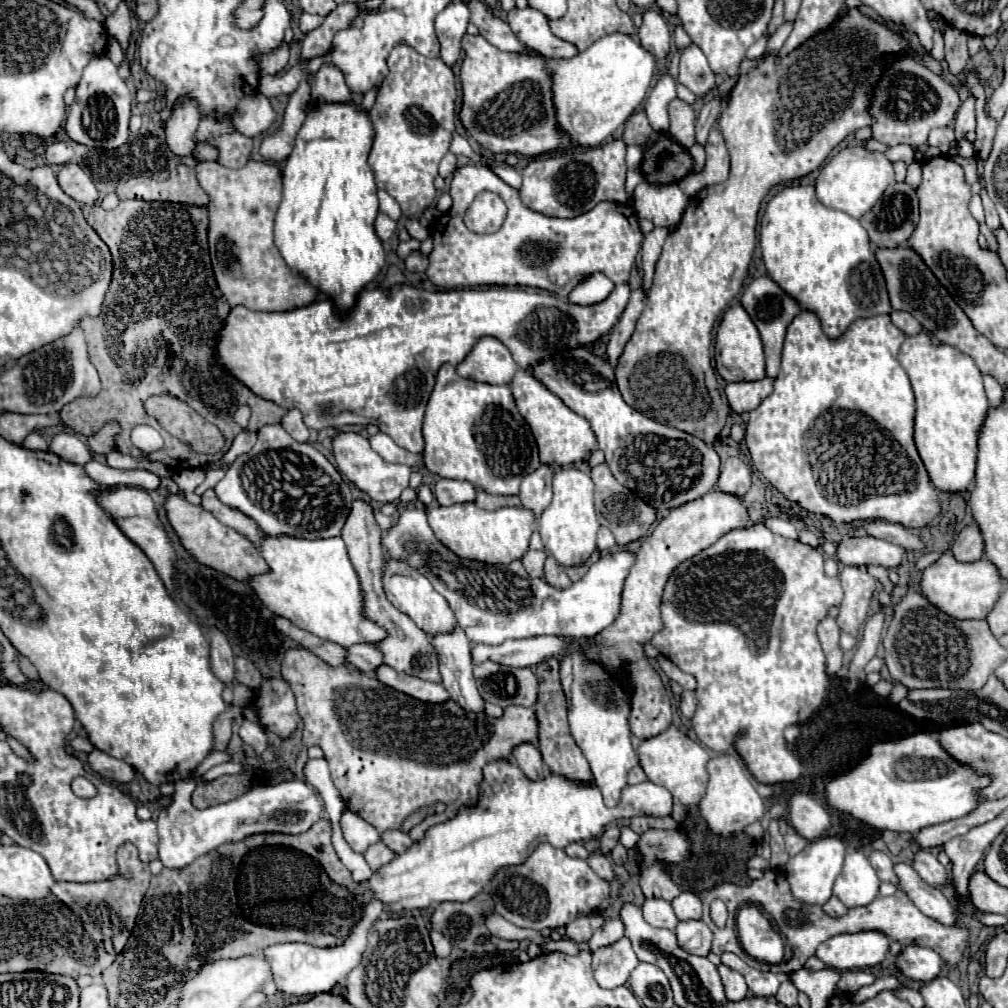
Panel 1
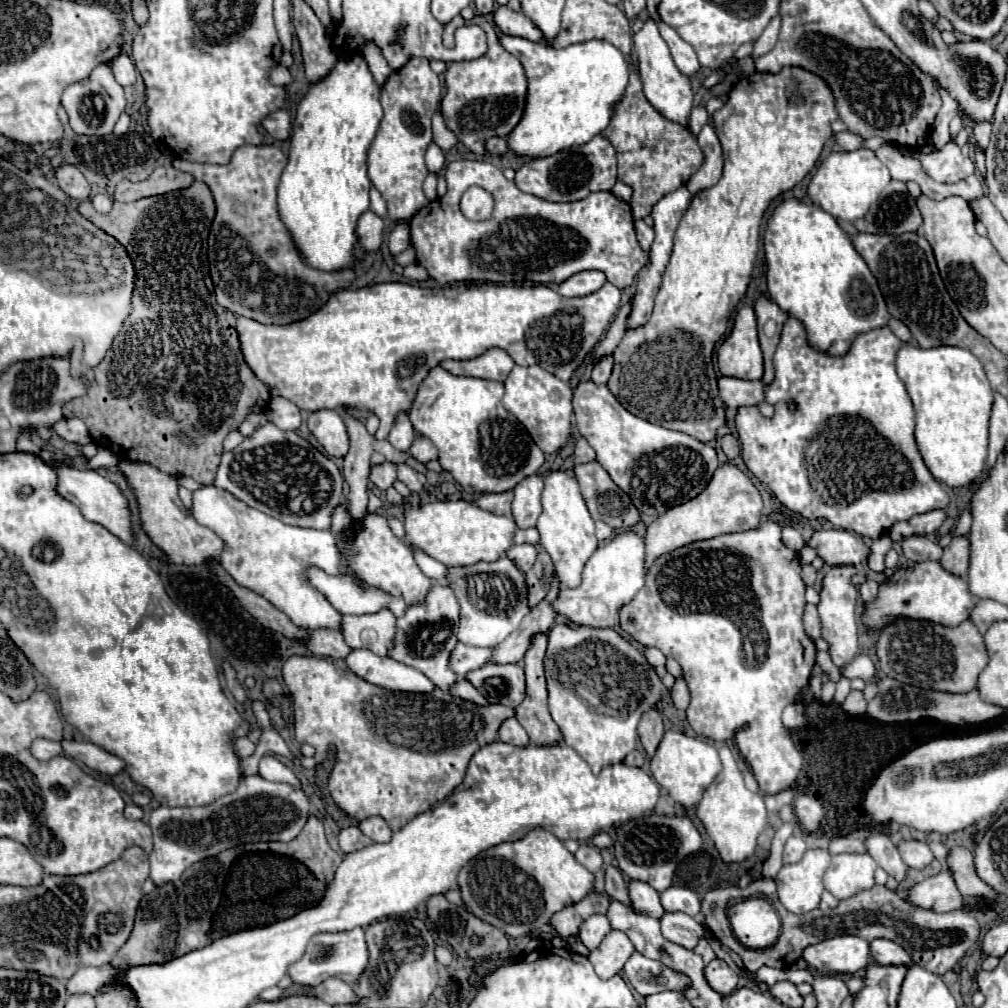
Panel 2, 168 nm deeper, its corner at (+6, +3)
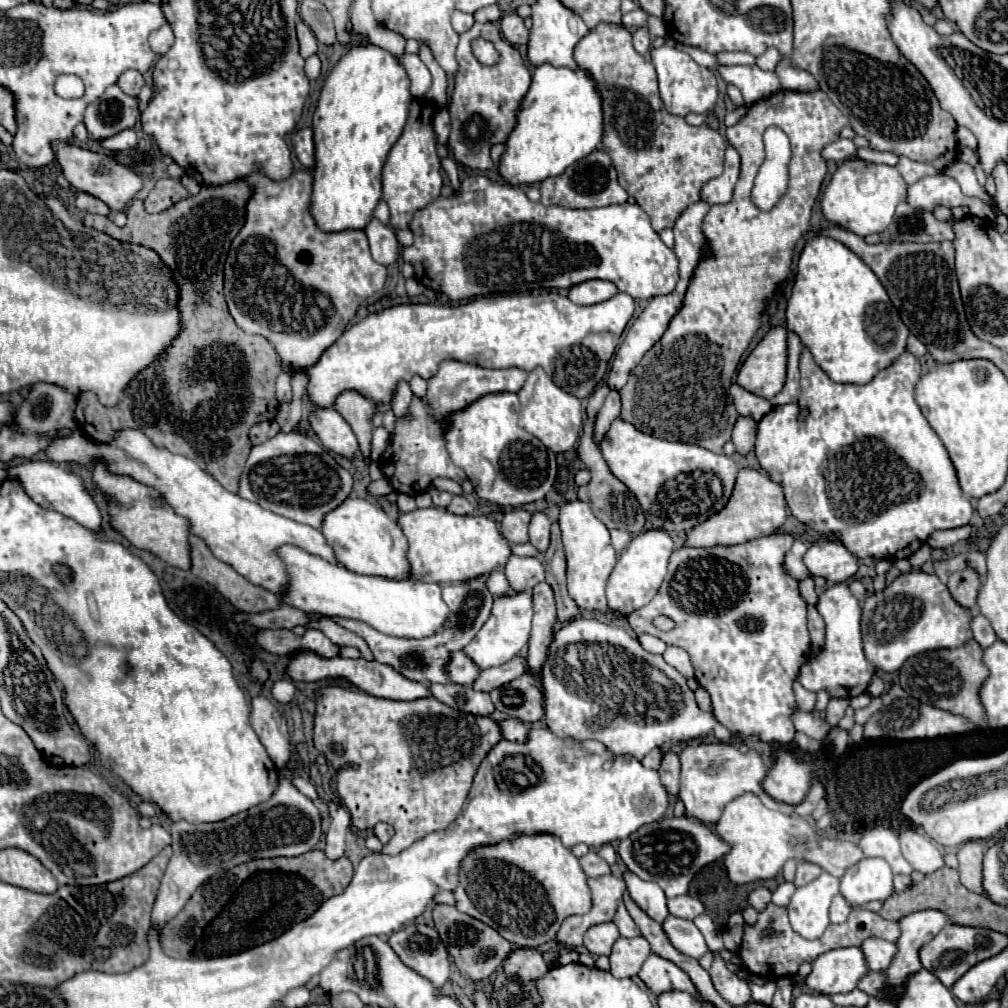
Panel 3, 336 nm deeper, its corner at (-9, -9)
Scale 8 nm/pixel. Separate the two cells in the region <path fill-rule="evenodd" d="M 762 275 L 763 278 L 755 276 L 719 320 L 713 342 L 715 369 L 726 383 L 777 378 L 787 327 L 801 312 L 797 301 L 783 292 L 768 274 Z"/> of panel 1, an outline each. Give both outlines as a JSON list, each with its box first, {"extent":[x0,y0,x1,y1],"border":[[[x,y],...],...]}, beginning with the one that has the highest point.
[{"extent":[738,273,801,379],"border":[[[763,273],[763,278],[755,276],[754,280],[743,289],[738,302],[741,303],[745,311],[749,313],[751,320],[754,320],[759,335],[764,346],[764,356],[766,359],[766,377],[775,379],[780,369],[782,350],[787,327],[793,318],[801,312],[801,306],[791,296],[783,292],[768,274]]]},{"extent":[713,302,766,383],"border":[[[732,302],[730,307],[726,309],[721,320],[719,320],[718,331],[716,332],[716,339],[713,342],[714,359],[716,363],[716,373],[719,373],[726,383],[734,381],[757,381],[763,380],[766,377],[766,359],[764,356],[764,346],[762,344],[757,326],[754,320],[751,320],[749,313],[740,302]]]}]

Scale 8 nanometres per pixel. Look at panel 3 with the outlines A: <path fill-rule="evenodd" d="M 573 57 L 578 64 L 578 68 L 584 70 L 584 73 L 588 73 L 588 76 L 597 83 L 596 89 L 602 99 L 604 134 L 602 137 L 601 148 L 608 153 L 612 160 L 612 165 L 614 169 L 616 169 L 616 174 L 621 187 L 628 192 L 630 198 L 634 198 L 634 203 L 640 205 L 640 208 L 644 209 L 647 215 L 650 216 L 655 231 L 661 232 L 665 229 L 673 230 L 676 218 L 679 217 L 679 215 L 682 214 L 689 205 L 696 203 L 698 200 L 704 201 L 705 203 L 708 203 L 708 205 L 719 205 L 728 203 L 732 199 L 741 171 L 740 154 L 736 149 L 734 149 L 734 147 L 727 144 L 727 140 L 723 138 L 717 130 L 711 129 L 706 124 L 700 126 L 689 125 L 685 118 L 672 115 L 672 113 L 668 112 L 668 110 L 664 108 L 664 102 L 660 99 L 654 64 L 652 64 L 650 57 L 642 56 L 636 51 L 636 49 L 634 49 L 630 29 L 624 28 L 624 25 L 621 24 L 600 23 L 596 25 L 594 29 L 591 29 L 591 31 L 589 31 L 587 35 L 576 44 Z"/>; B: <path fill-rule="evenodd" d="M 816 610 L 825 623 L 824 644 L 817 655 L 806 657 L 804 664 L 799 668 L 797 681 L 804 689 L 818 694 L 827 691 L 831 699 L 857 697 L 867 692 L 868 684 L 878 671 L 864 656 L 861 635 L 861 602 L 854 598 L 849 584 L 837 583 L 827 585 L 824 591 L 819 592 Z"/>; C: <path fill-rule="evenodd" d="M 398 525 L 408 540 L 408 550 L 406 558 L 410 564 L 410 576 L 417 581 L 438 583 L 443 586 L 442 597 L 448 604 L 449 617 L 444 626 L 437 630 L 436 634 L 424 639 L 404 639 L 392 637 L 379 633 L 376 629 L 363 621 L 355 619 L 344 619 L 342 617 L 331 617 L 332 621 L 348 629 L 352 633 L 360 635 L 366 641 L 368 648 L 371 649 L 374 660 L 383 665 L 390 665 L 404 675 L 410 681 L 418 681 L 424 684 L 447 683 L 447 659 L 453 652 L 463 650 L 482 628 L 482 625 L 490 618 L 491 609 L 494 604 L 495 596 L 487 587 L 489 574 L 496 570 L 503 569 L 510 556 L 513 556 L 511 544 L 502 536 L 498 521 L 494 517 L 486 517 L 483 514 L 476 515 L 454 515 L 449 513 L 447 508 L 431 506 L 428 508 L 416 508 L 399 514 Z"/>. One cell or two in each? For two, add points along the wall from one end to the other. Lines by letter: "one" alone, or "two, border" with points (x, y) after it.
A: two, border (728, 145), (724, 152), (721, 173), (711, 178), (699, 190), (700, 199)
B: one
C: two, border (488, 574), (484, 573), (460, 582), (444, 583), (442, 585)

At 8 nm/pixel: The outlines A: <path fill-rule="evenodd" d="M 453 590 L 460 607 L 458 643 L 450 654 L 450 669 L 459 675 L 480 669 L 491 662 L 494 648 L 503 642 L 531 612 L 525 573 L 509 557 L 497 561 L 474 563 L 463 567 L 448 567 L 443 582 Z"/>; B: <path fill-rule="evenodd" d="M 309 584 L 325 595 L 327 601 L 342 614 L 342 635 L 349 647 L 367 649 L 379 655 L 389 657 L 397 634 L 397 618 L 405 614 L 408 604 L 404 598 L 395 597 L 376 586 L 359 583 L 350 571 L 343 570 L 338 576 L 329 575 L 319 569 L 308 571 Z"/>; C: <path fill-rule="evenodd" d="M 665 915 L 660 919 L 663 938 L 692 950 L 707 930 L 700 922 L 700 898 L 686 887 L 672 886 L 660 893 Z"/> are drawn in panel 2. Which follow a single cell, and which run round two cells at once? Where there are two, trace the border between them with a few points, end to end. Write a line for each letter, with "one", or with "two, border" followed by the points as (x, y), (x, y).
A: two, border (458, 642), (481, 647), (491, 646), (493, 648)
B: two, border (342, 616), (345, 614), (374, 612), (386, 607), (396, 618)
C: two, border (665, 912), (680, 911), (698, 917)

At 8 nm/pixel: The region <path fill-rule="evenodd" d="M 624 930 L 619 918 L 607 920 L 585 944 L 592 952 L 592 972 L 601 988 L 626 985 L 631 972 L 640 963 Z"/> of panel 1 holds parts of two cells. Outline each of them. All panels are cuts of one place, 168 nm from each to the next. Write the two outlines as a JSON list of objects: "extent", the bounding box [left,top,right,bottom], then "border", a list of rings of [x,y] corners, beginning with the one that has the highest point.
[{"extent":[585,919,625,952],"border":[[[618,919],[607,920],[601,928],[598,928],[585,946],[590,952],[596,952],[599,948],[604,948],[623,938],[625,927],[623,922]]]},{"extent":[592,940,640,989],"border":[[[620,940],[592,952],[592,972],[601,988],[612,989],[624,986],[640,961],[633,951],[631,940]]]}]

